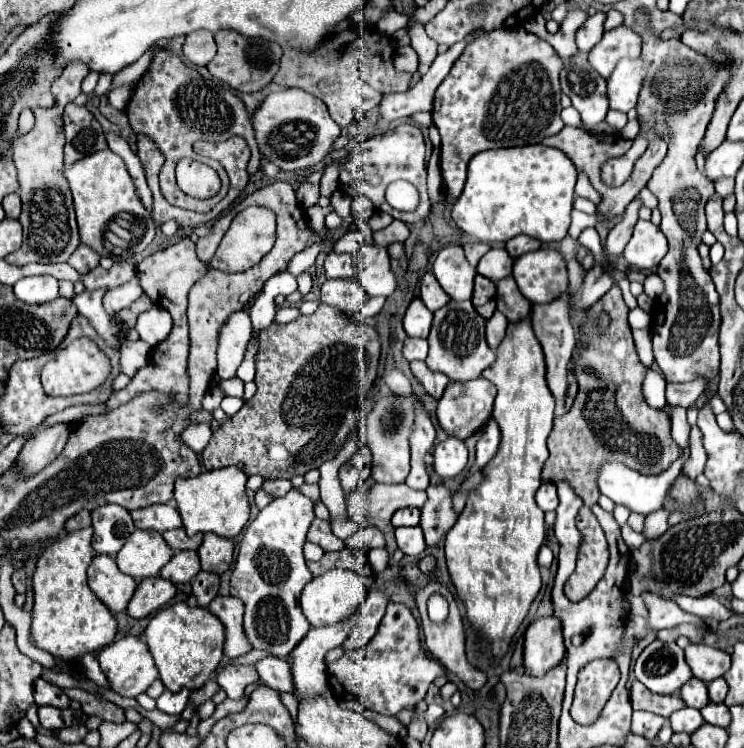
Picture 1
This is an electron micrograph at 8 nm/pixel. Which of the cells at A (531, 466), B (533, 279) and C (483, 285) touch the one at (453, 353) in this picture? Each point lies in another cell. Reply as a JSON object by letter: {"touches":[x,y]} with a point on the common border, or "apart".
{"A":{"touches":[490,365]},"B":"apart","C":{"touches":[477,311]}}

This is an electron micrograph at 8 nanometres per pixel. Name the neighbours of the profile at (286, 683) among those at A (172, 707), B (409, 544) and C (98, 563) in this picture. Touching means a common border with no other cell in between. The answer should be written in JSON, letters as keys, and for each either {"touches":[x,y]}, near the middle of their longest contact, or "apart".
{"A":"apart","B":"apart","C":"apart"}

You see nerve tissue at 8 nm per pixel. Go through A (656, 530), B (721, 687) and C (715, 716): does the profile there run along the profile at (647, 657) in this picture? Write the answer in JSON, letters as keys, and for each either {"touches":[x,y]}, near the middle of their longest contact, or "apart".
{"A":"apart","B":"apart","C":"apart"}

